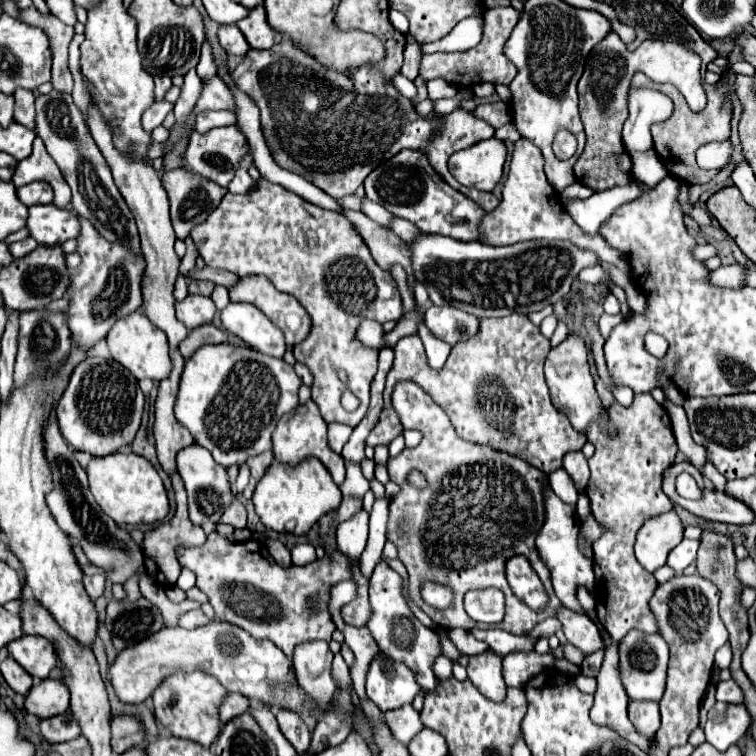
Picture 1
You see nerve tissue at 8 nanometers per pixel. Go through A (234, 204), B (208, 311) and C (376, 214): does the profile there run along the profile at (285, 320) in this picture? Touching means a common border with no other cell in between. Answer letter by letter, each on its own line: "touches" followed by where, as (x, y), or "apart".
A: touches (286, 293)
B: apart
C: apart

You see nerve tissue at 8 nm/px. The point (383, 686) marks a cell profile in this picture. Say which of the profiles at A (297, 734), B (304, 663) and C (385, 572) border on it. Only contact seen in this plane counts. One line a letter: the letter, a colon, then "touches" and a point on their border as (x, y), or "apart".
A: apart
B: apart
C: touches (406, 666)

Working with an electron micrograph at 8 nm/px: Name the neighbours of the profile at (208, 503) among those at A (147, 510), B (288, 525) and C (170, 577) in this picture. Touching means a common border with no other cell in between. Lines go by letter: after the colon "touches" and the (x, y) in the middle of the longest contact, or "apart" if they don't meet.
A: apart
B: apart
C: touches (187, 501)

